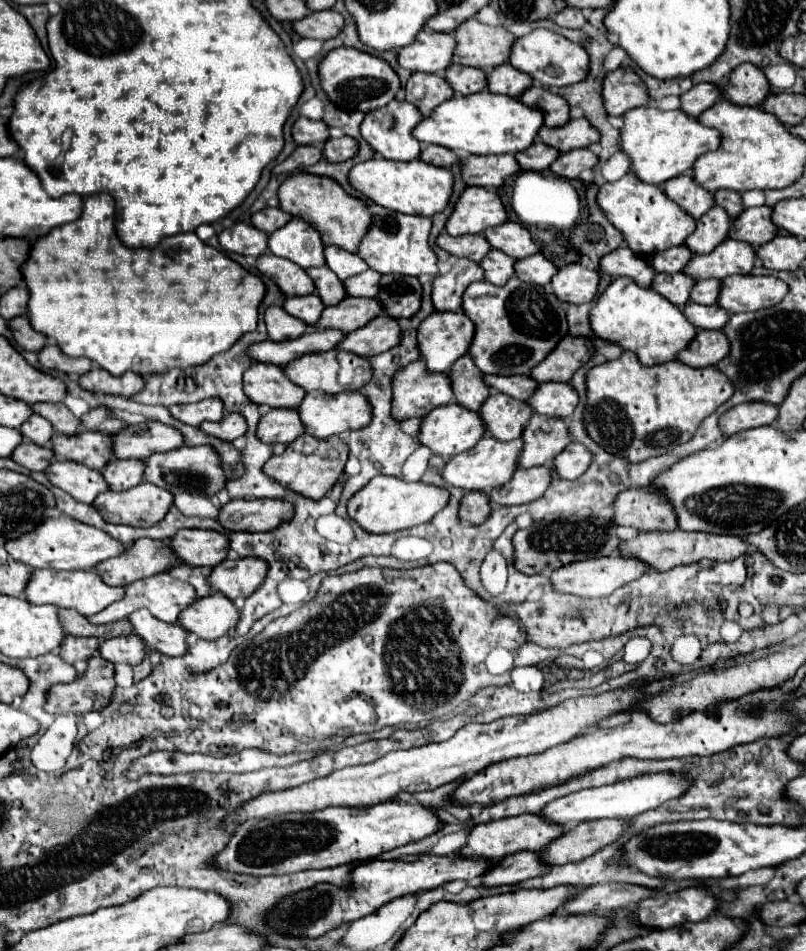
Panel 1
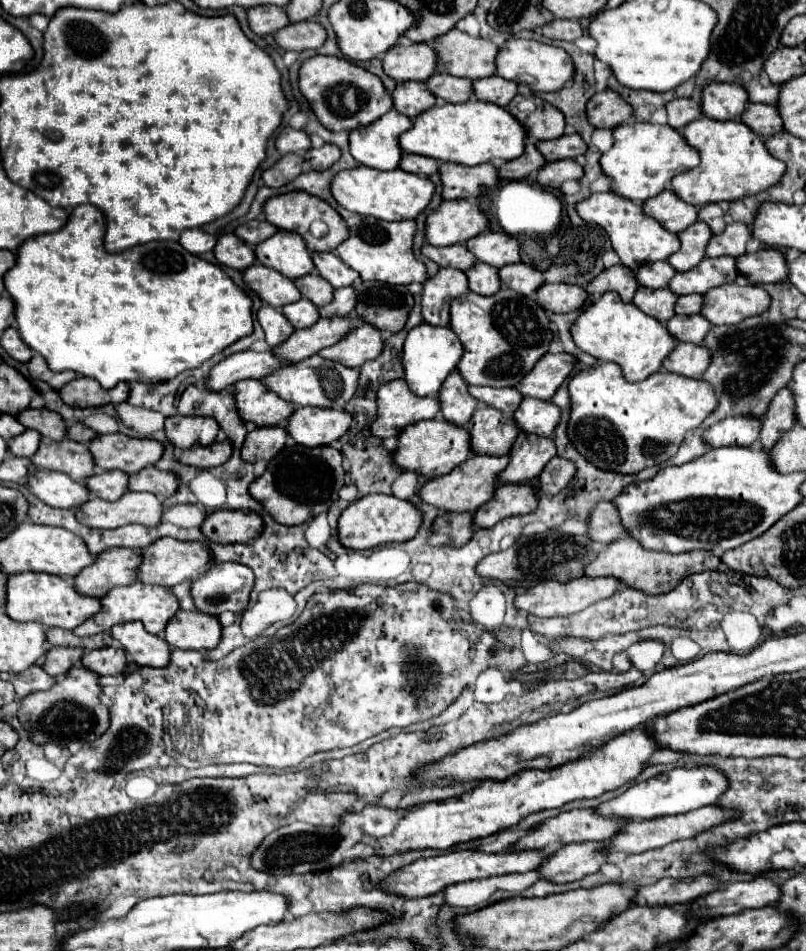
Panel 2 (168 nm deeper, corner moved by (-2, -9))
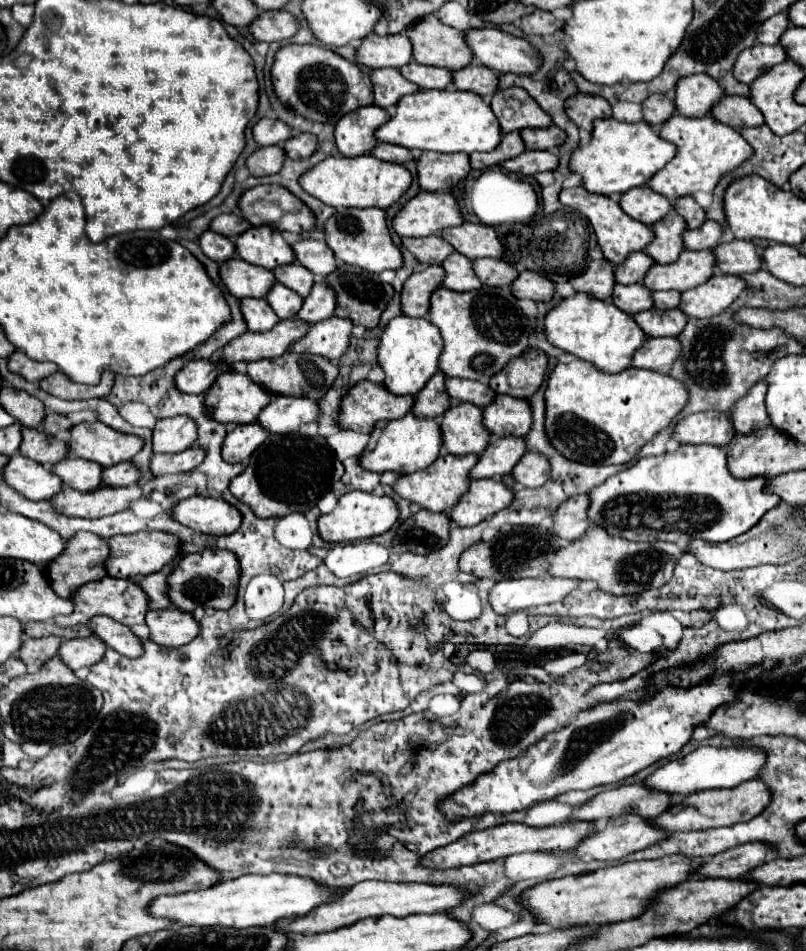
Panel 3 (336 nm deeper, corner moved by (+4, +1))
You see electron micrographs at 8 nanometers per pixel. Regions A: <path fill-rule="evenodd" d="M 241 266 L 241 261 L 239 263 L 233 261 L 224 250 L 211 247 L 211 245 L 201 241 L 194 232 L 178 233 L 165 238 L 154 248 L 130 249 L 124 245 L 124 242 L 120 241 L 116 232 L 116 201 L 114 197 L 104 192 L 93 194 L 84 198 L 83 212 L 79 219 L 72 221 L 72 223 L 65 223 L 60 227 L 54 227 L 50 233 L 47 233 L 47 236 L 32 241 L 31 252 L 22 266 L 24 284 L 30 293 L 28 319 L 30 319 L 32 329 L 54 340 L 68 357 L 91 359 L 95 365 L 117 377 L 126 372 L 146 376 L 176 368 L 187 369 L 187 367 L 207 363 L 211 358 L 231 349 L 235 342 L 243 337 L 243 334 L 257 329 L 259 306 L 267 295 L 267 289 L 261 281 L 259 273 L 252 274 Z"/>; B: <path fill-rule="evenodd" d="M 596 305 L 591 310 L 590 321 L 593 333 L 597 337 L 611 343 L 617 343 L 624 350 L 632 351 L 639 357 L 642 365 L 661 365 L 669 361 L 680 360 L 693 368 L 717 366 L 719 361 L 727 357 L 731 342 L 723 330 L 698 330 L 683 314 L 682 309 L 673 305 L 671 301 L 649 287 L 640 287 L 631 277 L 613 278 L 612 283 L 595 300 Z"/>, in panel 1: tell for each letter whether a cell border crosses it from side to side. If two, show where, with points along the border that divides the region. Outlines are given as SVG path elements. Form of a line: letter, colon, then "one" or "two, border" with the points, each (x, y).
A: one
B: two, border (698, 330), (694, 337), (678, 353), (678, 359)

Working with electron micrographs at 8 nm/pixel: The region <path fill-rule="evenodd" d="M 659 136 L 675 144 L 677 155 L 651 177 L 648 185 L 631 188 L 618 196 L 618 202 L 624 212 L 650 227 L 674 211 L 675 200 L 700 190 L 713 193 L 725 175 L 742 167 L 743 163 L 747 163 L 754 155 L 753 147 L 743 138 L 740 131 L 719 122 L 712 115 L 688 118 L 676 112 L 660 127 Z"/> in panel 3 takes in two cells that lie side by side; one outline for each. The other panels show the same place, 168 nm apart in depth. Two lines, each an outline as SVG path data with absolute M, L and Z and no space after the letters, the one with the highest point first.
M676 112L660 127L659 136L675 144L677 155L672 157L672 160L668 160L665 167L651 177L648 185L658 194L668 198L671 203L700 190L713 193L714 188L725 175L742 167L743 163L747 163L754 155L753 147L743 138L740 131L719 122L712 115L688 118Z
M649 185L627 190L618 196L618 202L629 216L650 227L674 211L673 203L652 190Z

